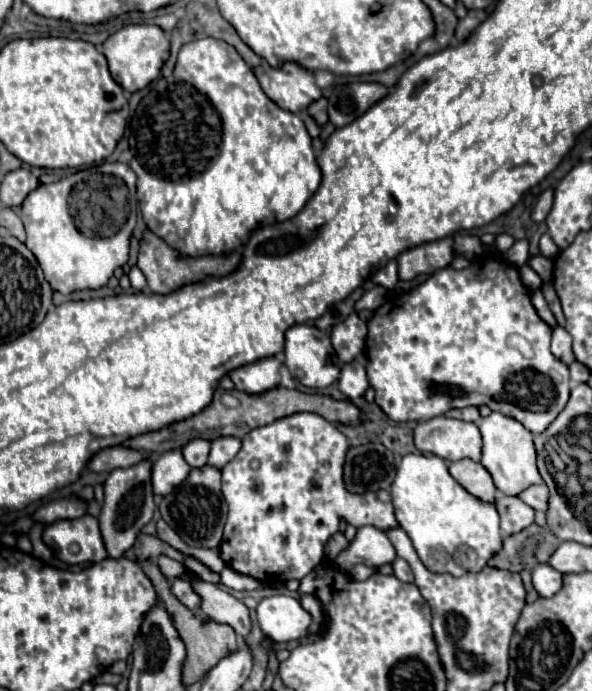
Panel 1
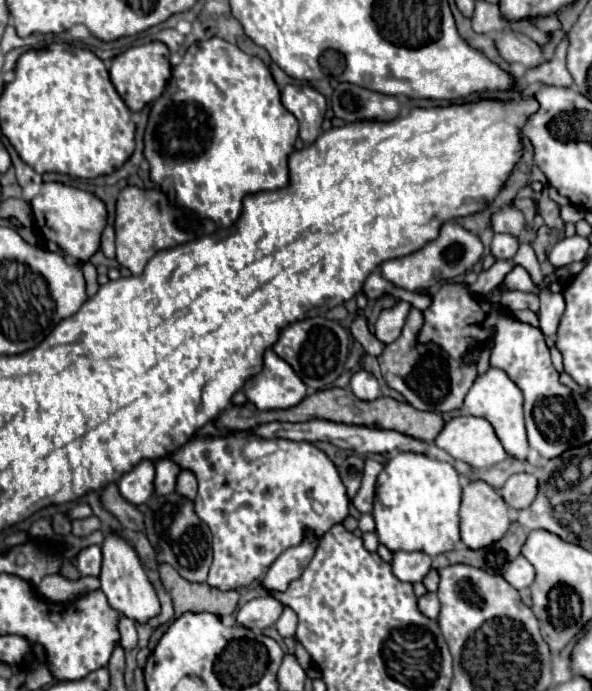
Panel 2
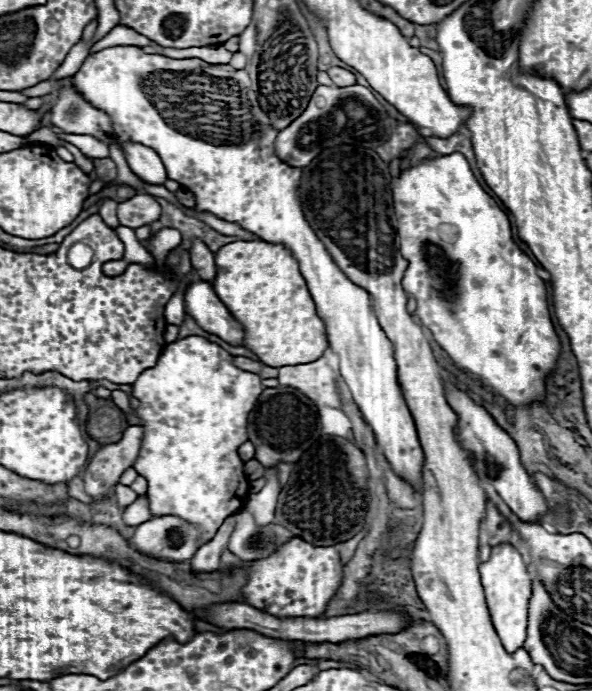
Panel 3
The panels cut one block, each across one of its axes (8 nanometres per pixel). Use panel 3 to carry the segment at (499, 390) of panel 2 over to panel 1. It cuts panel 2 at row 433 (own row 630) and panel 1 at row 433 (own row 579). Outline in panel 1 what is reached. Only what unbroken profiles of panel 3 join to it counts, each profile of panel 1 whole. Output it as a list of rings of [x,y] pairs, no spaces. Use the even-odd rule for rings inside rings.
[[[492,412],[480,422],[482,432],[482,466],[492,474],[494,486],[498,492],[506,496],[518,496],[524,488],[532,484],[544,484],[538,468],[536,468],[536,450],[532,442],[532,434],[514,418]]]

